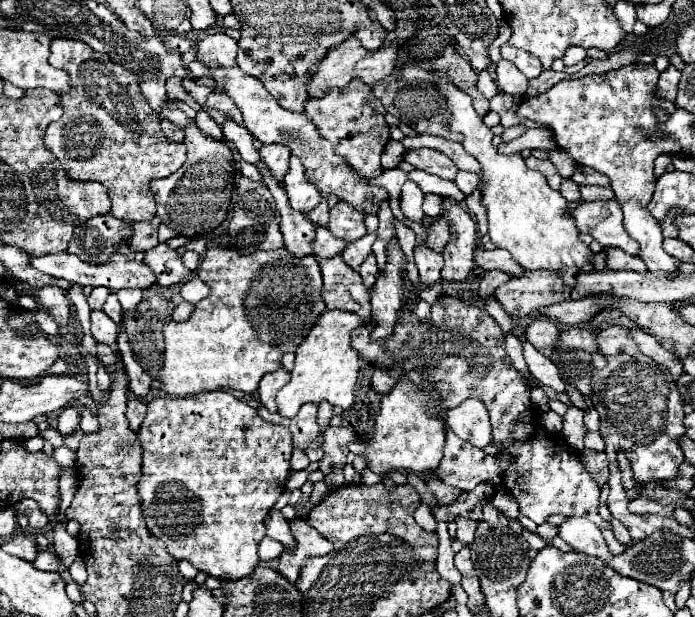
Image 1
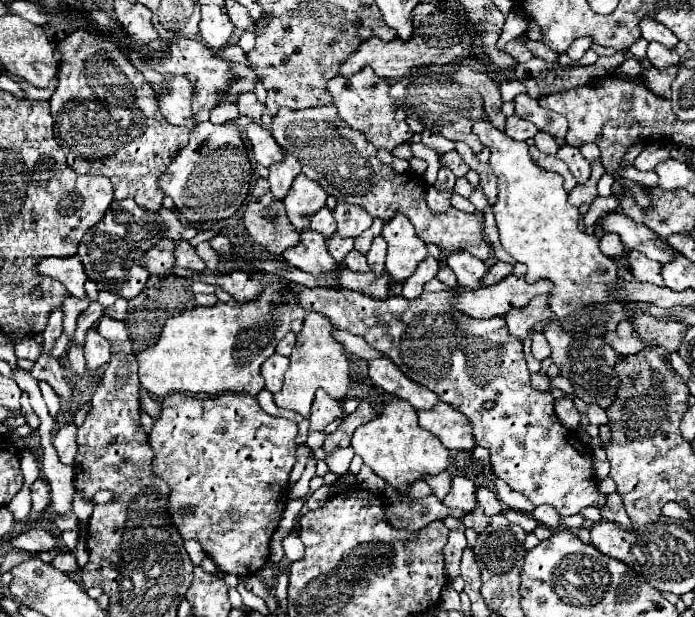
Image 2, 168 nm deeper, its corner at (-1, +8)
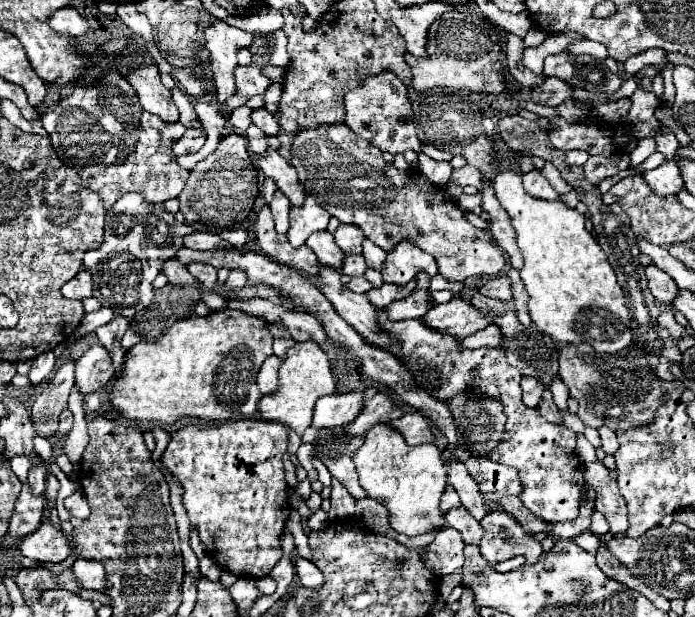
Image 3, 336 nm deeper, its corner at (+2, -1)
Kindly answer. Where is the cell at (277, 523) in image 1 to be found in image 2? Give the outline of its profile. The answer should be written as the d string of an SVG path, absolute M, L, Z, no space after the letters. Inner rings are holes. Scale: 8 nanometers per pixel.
M297 524L293 526L293 530L283 538L283 550L285 550L285 558L289 558L291 562L301 560L303 558L303 542L299 538L299 528Z

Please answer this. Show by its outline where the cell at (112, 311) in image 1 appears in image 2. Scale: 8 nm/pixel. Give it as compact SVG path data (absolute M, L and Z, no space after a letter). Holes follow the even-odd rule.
M117 298L117 300L115 300L115 304L113 304L113 306L109 306L109 308L105 310L105 314L107 314L107 316L111 316L111 318L119 318L119 320L123 320L123 318L125 318L125 314L127 314L127 300Z

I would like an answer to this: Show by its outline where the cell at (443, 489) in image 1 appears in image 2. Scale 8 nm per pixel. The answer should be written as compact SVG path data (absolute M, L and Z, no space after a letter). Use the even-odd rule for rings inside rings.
M461 474L453 476L451 490L445 496L443 504L449 506L449 508L459 508L463 512L471 512L475 508L475 504L477 504L475 502L475 484L469 478L461 476Z

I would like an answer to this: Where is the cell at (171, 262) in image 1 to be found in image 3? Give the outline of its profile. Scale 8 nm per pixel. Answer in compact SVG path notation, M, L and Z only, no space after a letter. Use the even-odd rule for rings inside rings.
M190 263L190 265L188 265L188 269L190 269L190 273L194 275L194 279L196 279L198 283L202 283L204 291L212 291L212 289L214 289L218 271L216 271L216 269L212 267L212 265L202 265L202 263Z

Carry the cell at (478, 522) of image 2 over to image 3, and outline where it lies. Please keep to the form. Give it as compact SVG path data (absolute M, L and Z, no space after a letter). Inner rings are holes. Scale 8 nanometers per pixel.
M490 511L480 523L484 527L480 553L488 563L524 555L526 565L534 565L544 553L540 541L536 541L532 533L524 531L518 521L514 521L514 517L504 511Z

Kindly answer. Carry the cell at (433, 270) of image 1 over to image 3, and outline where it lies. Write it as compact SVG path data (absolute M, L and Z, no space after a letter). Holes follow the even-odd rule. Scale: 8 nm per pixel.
M418 273L416 281L418 281L418 289L410 297L394 301L390 307L386 307L390 321L420 319L428 311L426 293L428 293L428 285L430 285L430 277L426 277L426 273Z

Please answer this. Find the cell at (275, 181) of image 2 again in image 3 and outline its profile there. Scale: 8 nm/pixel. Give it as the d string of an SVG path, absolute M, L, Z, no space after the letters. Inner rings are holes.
M276 191L272 203L270 203L270 211L274 215L274 223L276 223L276 231L278 233L286 233L288 227L290 227L290 219L288 219L288 213L290 213L290 201L284 193Z

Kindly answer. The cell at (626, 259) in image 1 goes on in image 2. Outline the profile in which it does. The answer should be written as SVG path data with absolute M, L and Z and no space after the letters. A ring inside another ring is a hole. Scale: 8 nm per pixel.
M633 250L627 252L627 262L629 262L631 274L635 280L665 286L661 274L659 274L659 262L653 262L647 256L643 256L641 252L633 252Z

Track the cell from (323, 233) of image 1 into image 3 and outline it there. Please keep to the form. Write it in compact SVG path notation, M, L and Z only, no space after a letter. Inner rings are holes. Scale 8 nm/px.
M346 255L346 257L344 257L342 273L350 275L350 277L358 277L358 275L364 275L366 269L368 269L368 267L366 267L362 255Z

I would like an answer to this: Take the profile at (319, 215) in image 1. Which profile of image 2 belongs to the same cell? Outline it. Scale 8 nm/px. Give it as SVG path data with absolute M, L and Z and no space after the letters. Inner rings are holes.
M323 206L321 210L317 210L313 216L311 216L311 224L309 224L311 230L317 230L321 232L323 236L331 236L335 232L335 220L333 220L333 214L327 206Z

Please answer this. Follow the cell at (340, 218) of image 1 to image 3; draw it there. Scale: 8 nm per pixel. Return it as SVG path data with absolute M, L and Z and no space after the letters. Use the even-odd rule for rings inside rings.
M340 225L338 231L334 233L334 241L340 247L342 253L360 253L362 251L362 241L364 233L356 225Z

